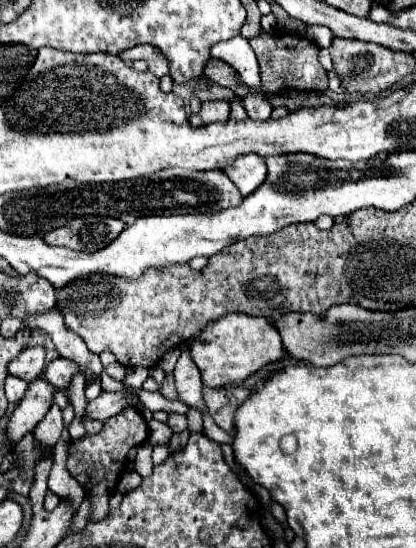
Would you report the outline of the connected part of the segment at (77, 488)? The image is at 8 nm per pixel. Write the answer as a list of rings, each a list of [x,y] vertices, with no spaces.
[[[63,431],[61,439],[55,445],[53,451],[53,467],[51,467],[51,475],[49,475],[49,489],[61,499],[61,501],[71,501],[71,505],[75,507],[75,511],[79,509],[81,501],[85,499],[85,491],[81,489],[81,485],[69,475],[65,461],[67,461],[67,447],[69,447],[69,431]]]

